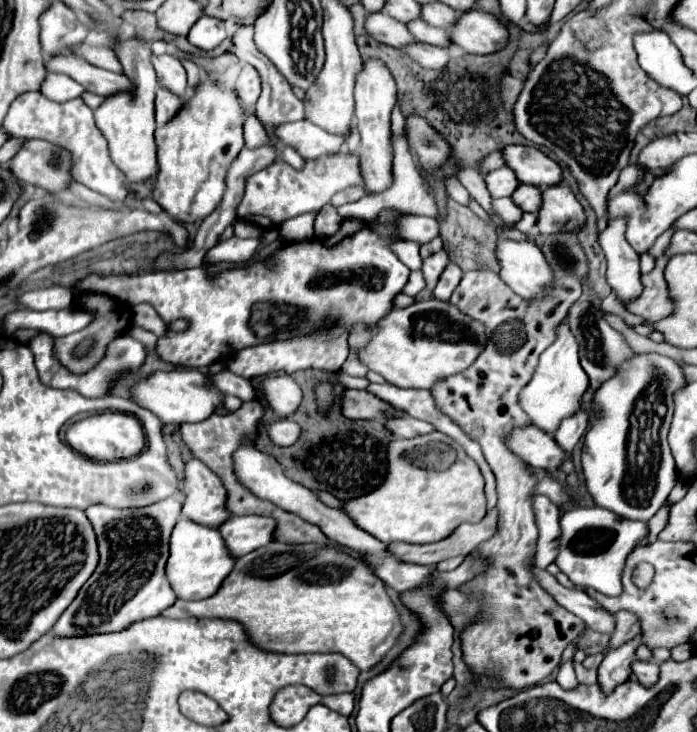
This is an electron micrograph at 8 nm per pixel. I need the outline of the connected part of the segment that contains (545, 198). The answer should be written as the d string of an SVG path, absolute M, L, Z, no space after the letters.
M556 184L554 188L544 188L544 192L542 192L542 208L538 210L538 220L536 220L536 228L538 228L540 234L574 230L582 222L584 222L584 210L582 210L580 202L576 200L576 196L570 192L568 186Z

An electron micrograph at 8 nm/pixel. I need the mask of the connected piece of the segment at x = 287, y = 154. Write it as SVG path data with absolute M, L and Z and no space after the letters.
M284 146L281 152L281 158L297 170L302 170L305 165L303 158L290 146Z

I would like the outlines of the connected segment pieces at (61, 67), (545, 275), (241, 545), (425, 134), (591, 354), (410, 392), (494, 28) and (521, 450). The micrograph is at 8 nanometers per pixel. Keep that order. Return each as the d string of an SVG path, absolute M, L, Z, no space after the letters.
M70 54L54 56L46 68L48 68L48 72L62 72L62 74L72 76L88 92L94 92L100 96L110 96L110 94L118 94L118 92L134 92L134 84L130 84L130 80L126 80L126 76L96 68L78 56L70 56Z
M500 238L496 242L496 260L500 266L498 276L516 292L520 294L524 300L532 300L538 292L542 292L542 288L552 284L552 276L550 276L550 268L540 252L540 248L536 246L534 240L506 240Z
M234 516L218 526L226 548L234 558L252 552L272 540L274 520L266 516Z
M418 116L406 120L406 136L410 150L414 150L426 170L438 170L450 156L450 146Z
M576 300L568 314L566 314L566 322L568 322L568 328L570 332L574 334L574 338L578 340L578 346L580 346L580 364L584 368L584 372L588 374L590 378L590 386L596 390L604 380L608 380L616 366L620 362L624 362L626 358L630 358L634 352L630 350L630 346L624 342L624 336L620 332L616 332L604 318L604 314L600 312L598 306L594 306L592 302L588 300Z
M384 382L384 384L368 384L366 390L368 390L370 394L374 394L374 396L378 396L380 400L386 400L390 406L394 406L394 408L400 410L400 412L404 412L406 416L424 420L424 422L432 424L438 432L442 432L442 434L450 436L452 440L456 440L458 444L462 444L462 448L466 450L466 454L480 466L480 470L482 470L482 474L484 474L484 480L486 480L486 498L488 498L488 510L496 506L496 482L494 482L494 474L492 474L488 462L484 460L480 446L478 446L474 440L470 440L470 438L468 438L468 436L466 436L466 434L464 434L452 420L448 420L448 416L440 414L440 412L434 408L434 400L432 400L432 396L430 396L428 390L416 390L416 388L408 388L408 390L406 390L406 388L398 388L398 386L394 386L394 384L388 384L388 382Z
M478 8L462 12L450 28L450 42L470 54L492 54L506 46L506 40L506 26Z
M536 426L512 428L512 434L504 436L504 444L510 446L510 452L514 452L526 464L550 472L556 470L558 464L568 456L558 448L550 434L542 432Z

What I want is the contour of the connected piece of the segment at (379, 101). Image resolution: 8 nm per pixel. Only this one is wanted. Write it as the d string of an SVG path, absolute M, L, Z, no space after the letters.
M368 60L356 78L356 126L360 132L360 174L368 194L380 194L392 186L392 140L390 140L390 116L396 106L396 84L388 68L380 60Z

